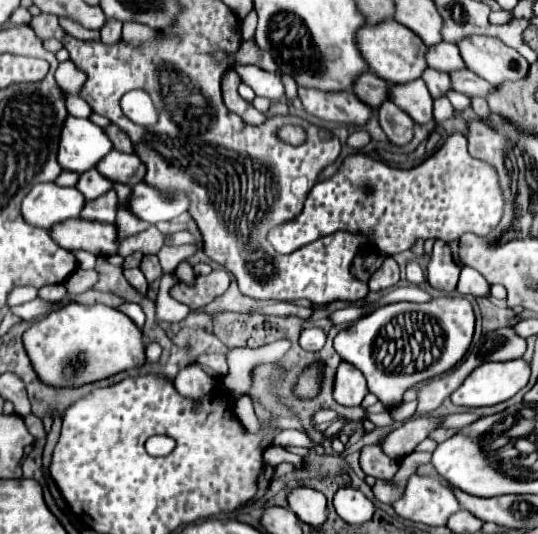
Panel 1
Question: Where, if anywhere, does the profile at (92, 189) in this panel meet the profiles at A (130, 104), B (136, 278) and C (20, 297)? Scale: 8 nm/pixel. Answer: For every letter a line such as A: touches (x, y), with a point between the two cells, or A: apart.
A: apart
B: apart
C: apart

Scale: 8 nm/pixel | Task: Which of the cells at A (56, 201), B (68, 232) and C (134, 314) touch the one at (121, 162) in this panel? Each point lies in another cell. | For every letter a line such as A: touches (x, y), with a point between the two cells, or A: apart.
A: apart
B: apart
C: apart

